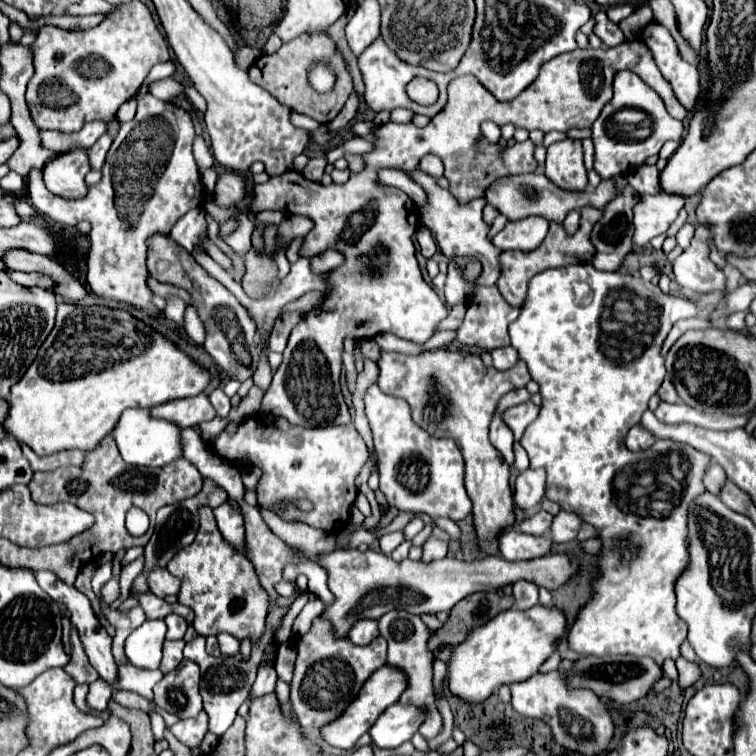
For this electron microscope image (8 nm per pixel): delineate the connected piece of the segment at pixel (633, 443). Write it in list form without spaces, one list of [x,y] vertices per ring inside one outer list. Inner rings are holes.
[[[634,426],[628,436],[626,436],[626,448],[630,452],[638,452],[638,450],[648,450],[650,444],[654,444],[654,436],[650,436],[650,432],[646,432],[642,426]]]

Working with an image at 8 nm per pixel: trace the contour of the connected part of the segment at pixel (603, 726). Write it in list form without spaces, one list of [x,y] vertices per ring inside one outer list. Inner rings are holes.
[[[556,670],[548,674],[534,674],[526,682],[510,684],[512,690],[512,706],[518,714],[528,718],[544,720],[552,726],[556,740],[568,748],[584,754],[596,754],[608,750],[610,738],[614,734],[614,724],[610,714],[604,710],[600,698],[586,688],[570,688],[566,676]]]

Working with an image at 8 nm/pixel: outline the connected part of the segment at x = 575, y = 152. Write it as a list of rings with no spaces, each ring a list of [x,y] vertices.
[[[566,138],[548,146],[546,176],[564,190],[584,190],[588,178],[582,158],[582,142]]]

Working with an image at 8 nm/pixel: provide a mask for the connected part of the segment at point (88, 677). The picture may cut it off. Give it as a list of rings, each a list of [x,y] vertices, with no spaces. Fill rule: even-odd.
[[[72,630],[72,656],[70,656],[70,662],[64,666],[64,670],[72,676],[76,684],[92,684],[100,678],[98,672],[94,672],[94,668],[90,666],[76,630]]]

